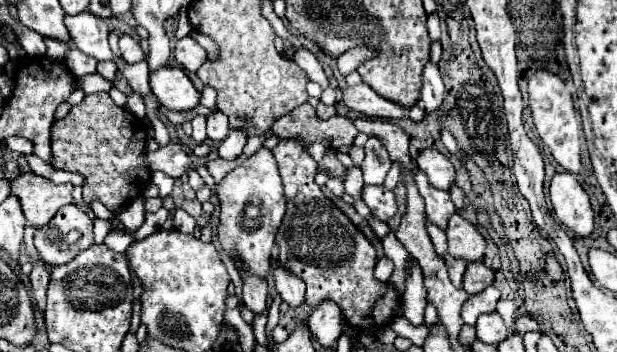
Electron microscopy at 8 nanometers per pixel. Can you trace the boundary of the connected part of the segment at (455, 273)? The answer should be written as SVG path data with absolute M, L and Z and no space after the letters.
M445 254L443 260L445 260L447 268L449 268L449 278L451 278L451 282L453 282L457 288L461 288L461 278L463 278L463 272L465 272L467 262L465 262L463 258L453 258L453 256L449 256L449 254Z

